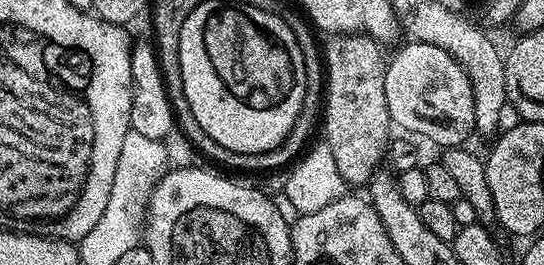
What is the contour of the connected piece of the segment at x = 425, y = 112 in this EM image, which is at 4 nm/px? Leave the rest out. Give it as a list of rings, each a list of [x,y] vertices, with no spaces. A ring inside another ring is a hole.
[[[413,41],[405,42],[404,45],[393,58],[389,58],[385,71],[385,96],[391,122],[397,128],[400,126],[406,130],[403,132],[426,137],[440,145],[439,148],[463,146],[468,135],[474,131],[475,121],[474,94],[469,77],[446,50],[436,45]]]

